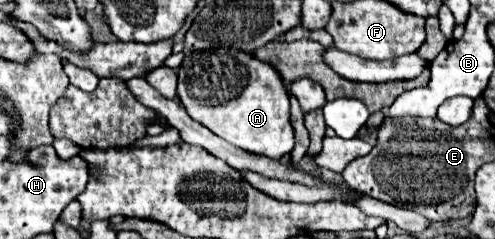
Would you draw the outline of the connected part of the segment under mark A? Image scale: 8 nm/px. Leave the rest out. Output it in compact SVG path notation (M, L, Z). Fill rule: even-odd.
M202 50L186 54L178 70L178 98L190 118L196 118L196 122L206 126L210 132L246 152L280 160L294 148L294 128L290 124L288 90L272 64L258 60L248 52L230 54L220 50Z

